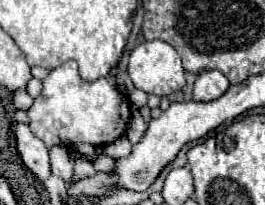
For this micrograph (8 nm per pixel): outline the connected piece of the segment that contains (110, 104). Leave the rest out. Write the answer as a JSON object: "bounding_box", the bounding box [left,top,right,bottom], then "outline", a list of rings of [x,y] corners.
{"bounding_box":[27,60,131,148],"outline":[[[69,60],[49,72],[49,76],[43,80],[41,96],[33,102],[27,114],[31,118],[29,128],[47,146],[65,144],[69,148],[75,148],[79,144],[103,146],[115,142],[119,136],[125,134],[131,108],[129,102],[113,84],[109,84],[107,78],[87,82],[79,76],[77,62]]]}

